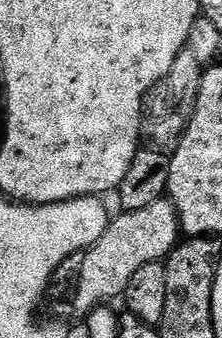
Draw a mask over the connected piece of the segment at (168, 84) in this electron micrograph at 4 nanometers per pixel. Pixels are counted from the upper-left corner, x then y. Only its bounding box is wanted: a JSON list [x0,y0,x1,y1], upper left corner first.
[141,48,202,151]

